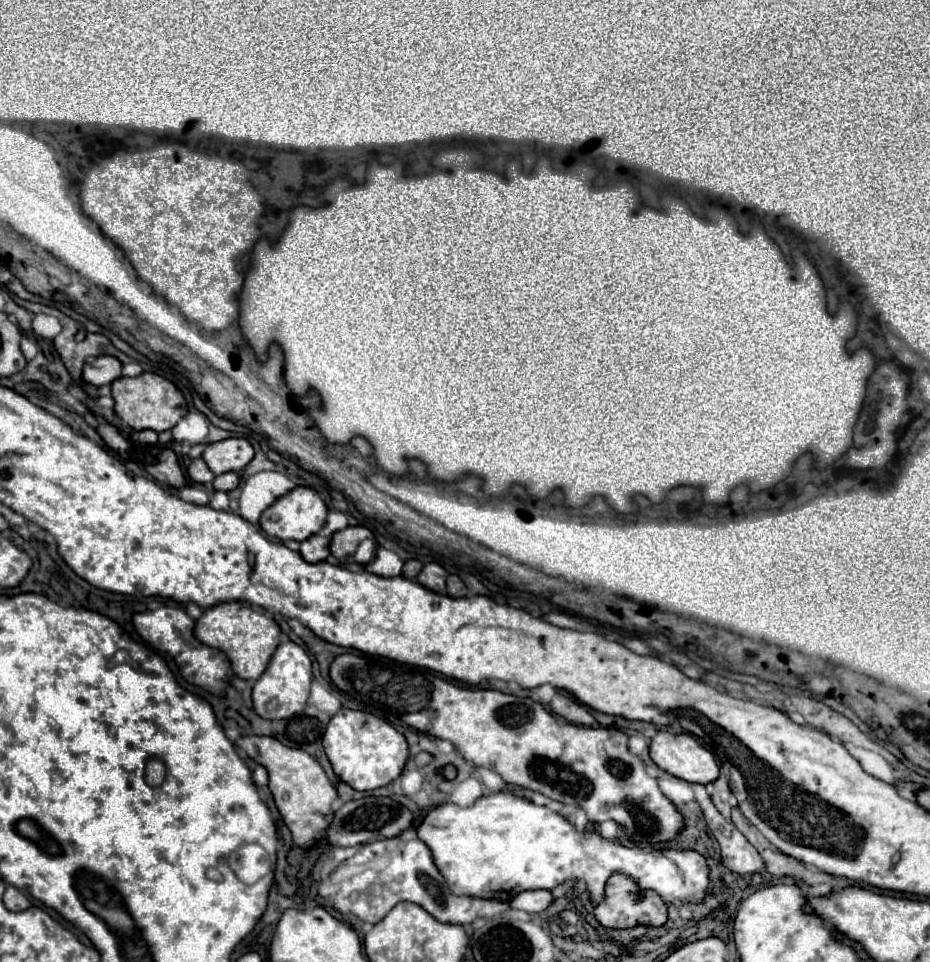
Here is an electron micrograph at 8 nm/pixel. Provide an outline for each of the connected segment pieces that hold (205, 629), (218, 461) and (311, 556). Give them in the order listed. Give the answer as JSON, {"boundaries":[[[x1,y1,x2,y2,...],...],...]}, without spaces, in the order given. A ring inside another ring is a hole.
{"boundaries":[[[223,602,211,606,195,624,195,638,211,648,223,650,231,660,233,672,243,680,257,680,265,672,275,648,279,646,279,636,281,628,273,618,267,618,261,610,243,606,241,602]],[[227,438,207,444,203,450,203,460,213,474,239,472,253,458,253,446,245,438]],[[309,536,307,540,301,542,301,550,299,554,303,556,303,560,307,562,323,562,329,556,329,538,323,536]]]}

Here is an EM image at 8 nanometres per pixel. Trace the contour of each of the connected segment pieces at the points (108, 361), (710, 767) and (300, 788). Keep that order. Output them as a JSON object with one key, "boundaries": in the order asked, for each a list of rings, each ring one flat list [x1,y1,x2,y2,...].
{"boundaries":[[[97,356,83,366,83,380,93,386,111,384,121,376,121,362,113,356]],[[659,730,651,740,651,760,665,772,685,782,709,784,719,778,713,754,691,734,671,734]],[[241,736,235,740,235,744,241,750,245,750,249,758,267,768,269,790,273,794,275,806,281,812,285,826,293,834,293,842,301,848,309,848,315,842,317,834,329,828,333,818,331,802,337,798,337,792,325,776,319,762,305,750,283,746,279,740,271,736]]]}

